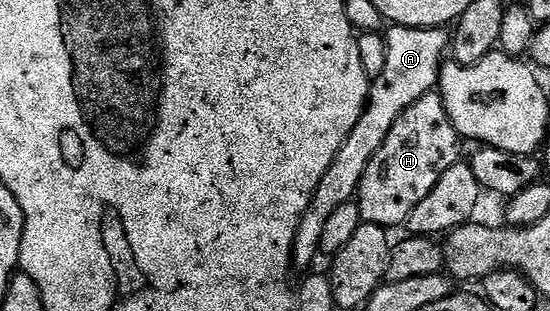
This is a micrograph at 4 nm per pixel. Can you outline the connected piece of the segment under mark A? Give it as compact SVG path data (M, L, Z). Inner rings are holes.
M394 25L387 32L385 30L387 59L384 71L373 78L366 110L360 115L356 127L352 127L352 135L348 135L340 151L336 151L332 167L324 171L324 179L320 179L312 195L312 203L308 203L308 211L304 211L300 219L294 246L290 249L290 260L295 270L310 271L315 268L314 260L322 253L320 239L324 236L324 226L339 207L344 207L344 203L357 198L358 188L364 179L364 171L368 171L372 155L380 151L380 143L384 143L388 131L392 131L392 123L396 123L396 119L400 119L400 115L405 109L412 107L416 99L431 92L439 84L444 58L448 53L446 32L447 30L442 27L409 29L407 25Z

